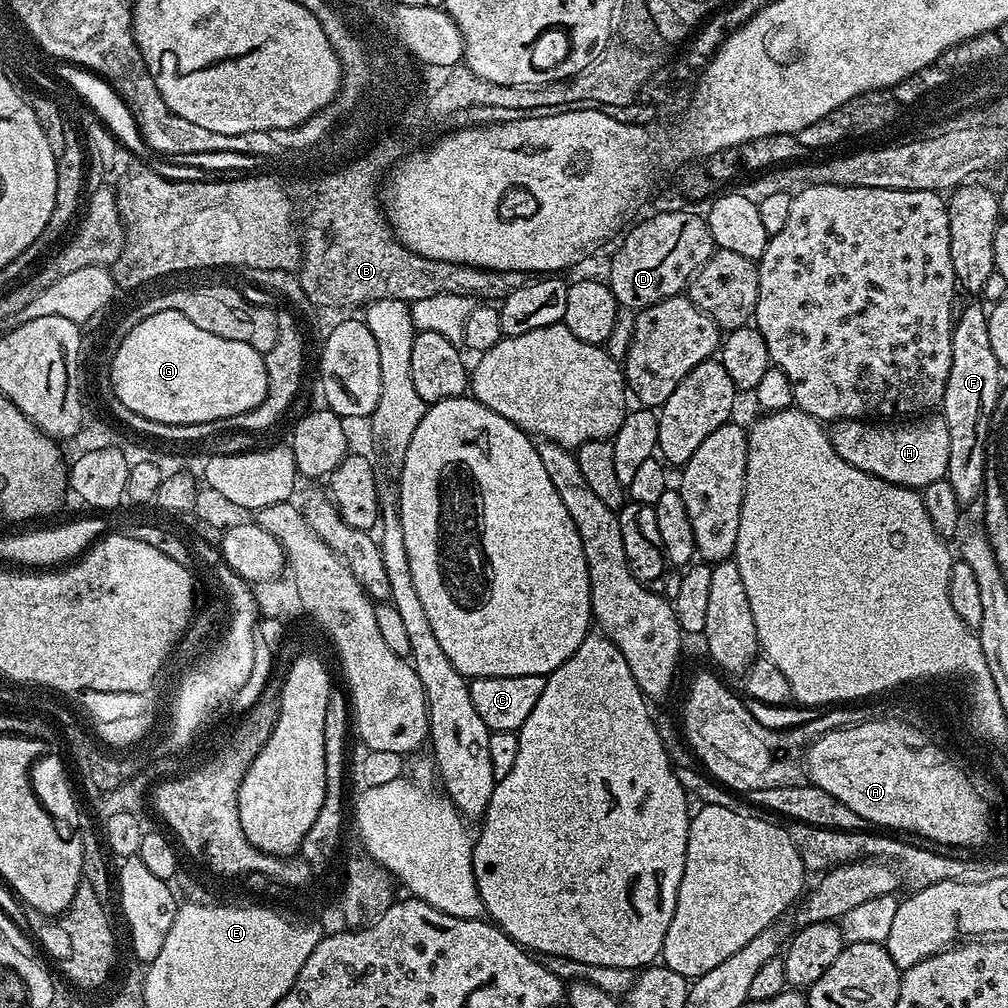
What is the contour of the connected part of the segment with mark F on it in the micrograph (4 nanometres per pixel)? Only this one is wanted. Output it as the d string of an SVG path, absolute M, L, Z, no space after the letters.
M968 304L964 309L959 309L958 315L955 317L952 325L952 365L950 366L950 378L946 382L946 390L944 391L944 403L942 405L942 415L946 426L950 430L950 462L948 463L948 474L946 479L950 482L950 486L954 486L954 494L960 499L961 505L968 506L981 499L984 491L984 471L985 464L987 462L987 456L989 449L986 445L989 443L990 437L988 438L988 427L992 424L992 411L993 414L997 411L998 401L1001 399L1000 394L1000 375L1002 375L1002 369L998 361L994 358L994 350L990 350L990 334L988 333L988 314L987 311L982 307L979 308L976 304Z

